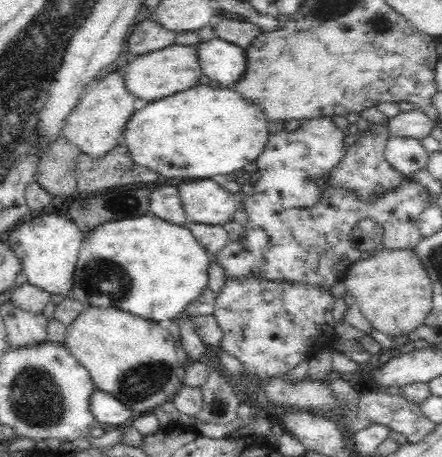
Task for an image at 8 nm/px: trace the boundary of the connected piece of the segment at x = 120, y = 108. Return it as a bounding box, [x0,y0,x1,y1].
[63,69,136,158]

